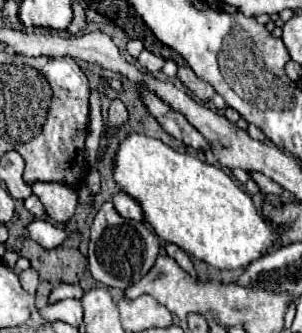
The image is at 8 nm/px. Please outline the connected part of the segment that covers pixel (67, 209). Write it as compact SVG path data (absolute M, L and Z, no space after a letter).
M35 182L33 194L41 200L47 216L53 222L67 222L75 214L77 190L61 182Z

